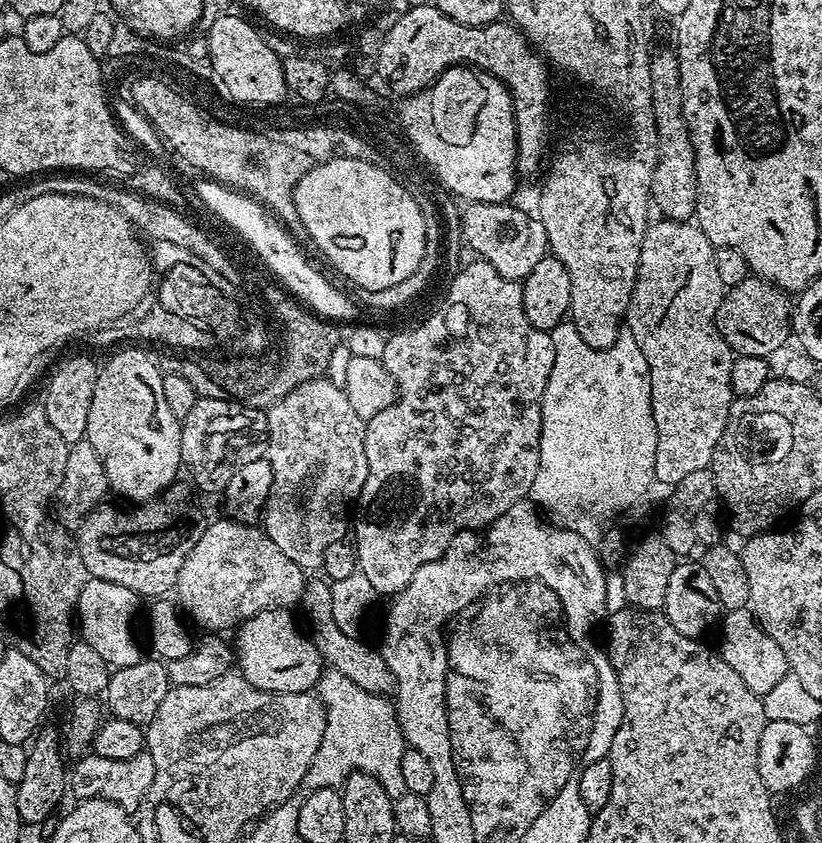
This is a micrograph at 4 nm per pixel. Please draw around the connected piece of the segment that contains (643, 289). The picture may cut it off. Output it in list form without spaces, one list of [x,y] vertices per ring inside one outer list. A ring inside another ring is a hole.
[[[665,218],[649,223],[640,247],[640,265],[632,301],[628,307],[626,328],[634,334],[634,342],[646,354],[650,370],[650,402],[656,427],[654,474],[659,483],[675,486],[694,470],[709,467],[714,450],[720,445],[726,430],[728,411],[732,409],[734,393],[730,386],[730,366],[734,359],[731,346],[716,328],[718,306],[724,300],[725,287],[718,278],[714,263],[716,248],[694,222]]]

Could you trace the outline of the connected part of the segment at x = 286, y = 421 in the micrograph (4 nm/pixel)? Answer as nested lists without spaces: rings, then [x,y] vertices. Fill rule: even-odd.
[[[321,378],[317,380],[310,380],[306,382],[302,382],[301,385],[298,385],[295,390],[293,390],[292,393],[289,394],[288,397],[283,398],[280,402],[278,402],[276,405],[274,405],[272,408],[267,409],[268,413],[268,455],[266,459],[270,462],[270,466],[274,470],[274,482],[272,483],[272,494],[267,504],[264,505],[264,510],[262,513],[262,527],[264,529],[264,533],[268,535],[270,538],[270,542],[274,542],[274,546],[278,546],[278,550],[282,550],[282,554],[286,554],[286,558],[290,558],[290,562],[294,562],[296,565],[298,565],[299,568],[305,569],[305,570],[311,570],[311,568],[319,569],[321,567],[321,564],[323,562],[323,554],[326,553],[326,550],[329,549],[331,545],[334,544],[334,542],[338,542],[339,540],[344,540],[346,534],[344,534],[344,531],[349,531],[350,528],[350,516],[348,520],[348,511],[351,510],[352,504],[353,508],[354,505],[359,501],[360,498],[360,491],[364,489],[366,486],[366,482],[368,481],[368,463],[366,462],[366,434],[364,433],[364,425],[365,421],[361,416],[359,416],[358,413],[354,410],[354,406],[350,406],[350,398],[348,397],[348,393],[344,391],[343,387],[339,383],[331,384],[330,381],[328,381],[328,378]]]

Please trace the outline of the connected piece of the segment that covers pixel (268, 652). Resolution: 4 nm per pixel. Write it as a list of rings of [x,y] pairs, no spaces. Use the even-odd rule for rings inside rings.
[[[287,608],[262,610],[235,629],[234,660],[250,686],[267,692],[312,692],[319,685],[326,665],[292,614]]]

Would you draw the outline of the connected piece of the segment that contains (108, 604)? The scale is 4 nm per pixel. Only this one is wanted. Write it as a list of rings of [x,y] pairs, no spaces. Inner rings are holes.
[[[89,578],[86,586],[82,586],[82,594],[76,607],[79,635],[87,644],[94,646],[95,652],[113,669],[134,666],[134,662],[142,659],[142,652],[132,637],[136,603],[138,597],[134,590],[126,590],[126,586],[118,586],[114,582]]]

